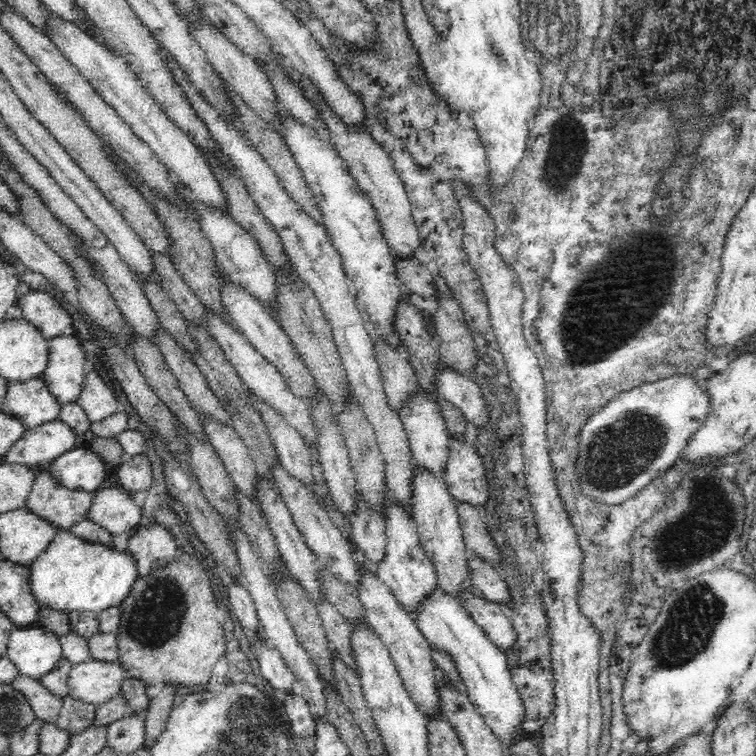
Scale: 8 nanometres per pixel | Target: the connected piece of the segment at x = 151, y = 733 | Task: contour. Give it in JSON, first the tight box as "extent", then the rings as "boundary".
{"extent":[143,683,177,751],"boundary":[[[164,683],[157,696],[149,702],[145,720],[145,744],[143,745],[143,748],[148,751],[151,751],[155,740],[164,732],[167,718],[174,706],[174,692],[177,687],[171,683]]]}

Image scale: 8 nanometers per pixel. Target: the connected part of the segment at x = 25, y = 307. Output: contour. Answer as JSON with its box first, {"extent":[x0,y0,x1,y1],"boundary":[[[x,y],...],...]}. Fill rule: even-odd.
{"extent":[15,289,76,339],"boundary":[[[30,289],[16,304],[15,313],[36,325],[41,335],[50,339],[57,335],[76,334],[72,317],[42,289]]]}

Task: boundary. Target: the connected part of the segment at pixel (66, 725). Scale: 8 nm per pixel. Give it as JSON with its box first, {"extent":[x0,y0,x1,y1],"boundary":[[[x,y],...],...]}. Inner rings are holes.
{"extent":[54,695,96,734],"boundary":[[[69,695],[63,696],[62,699],[58,718],[54,722],[58,728],[74,734],[93,724],[96,706],[76,700]]]}

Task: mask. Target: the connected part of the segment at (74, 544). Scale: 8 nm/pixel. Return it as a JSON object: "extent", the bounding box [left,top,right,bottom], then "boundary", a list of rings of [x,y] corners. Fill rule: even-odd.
{"extent":[29,531,139,613],"boundary":[[[62,531],[53,543],[29,565],[30,586],[38,605],[62,613],[73,611],[102,612],[112,606],[120,606],[132,590],[139,577],[137,559],[128,550],[118,551],[114,546],[105,546],[97,542],[86,541],[76,537],[70,531]]]}

